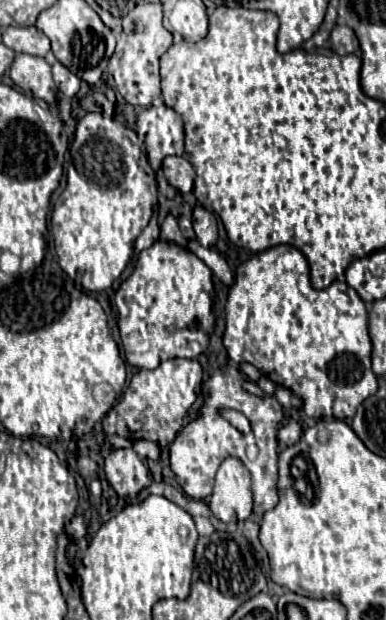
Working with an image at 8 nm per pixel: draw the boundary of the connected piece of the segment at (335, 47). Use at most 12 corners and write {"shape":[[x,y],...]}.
{"shape":[[335,26],[331,50],[357,54],[359,42],[349,26]]}

